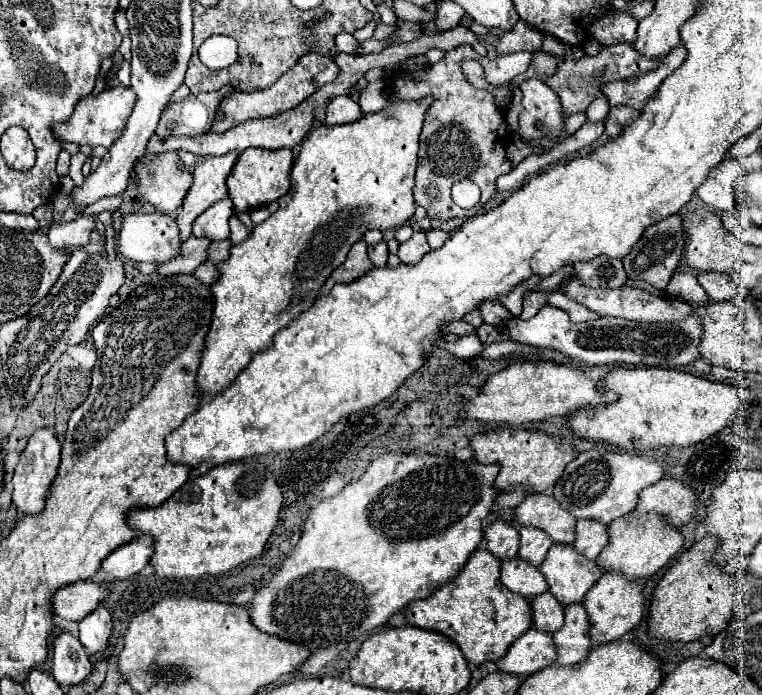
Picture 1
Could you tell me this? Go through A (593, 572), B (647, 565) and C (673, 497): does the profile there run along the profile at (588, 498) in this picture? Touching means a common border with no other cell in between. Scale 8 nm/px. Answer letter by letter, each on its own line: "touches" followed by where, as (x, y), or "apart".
A: apart
B: touches (620, 516)
C: touches (644, 488)

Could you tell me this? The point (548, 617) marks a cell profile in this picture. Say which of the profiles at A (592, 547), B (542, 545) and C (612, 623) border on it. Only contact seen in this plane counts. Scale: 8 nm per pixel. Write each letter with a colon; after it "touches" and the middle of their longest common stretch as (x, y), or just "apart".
A: apart
B: apart
C: apart

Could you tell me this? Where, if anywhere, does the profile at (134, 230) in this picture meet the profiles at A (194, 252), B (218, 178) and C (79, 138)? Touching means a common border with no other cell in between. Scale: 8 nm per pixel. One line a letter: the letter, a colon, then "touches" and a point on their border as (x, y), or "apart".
A: touches (172, 256)
B: touches (177, 228)
C: apart

